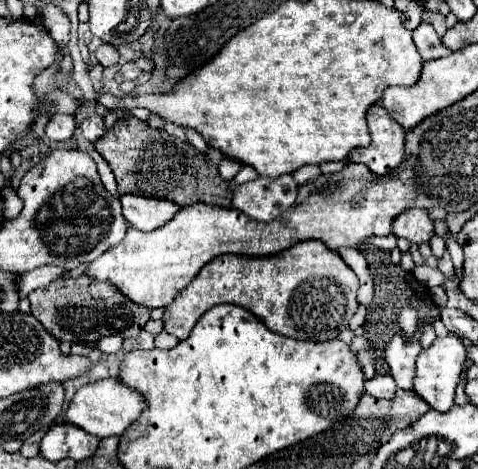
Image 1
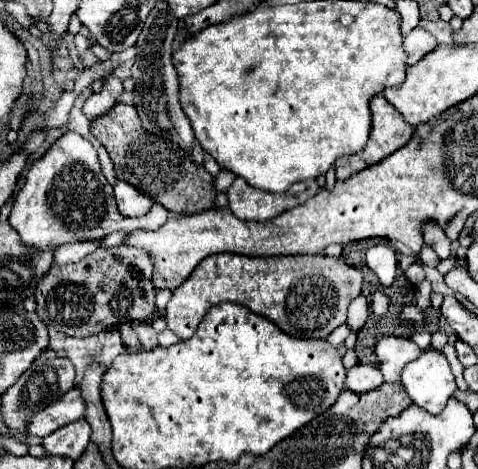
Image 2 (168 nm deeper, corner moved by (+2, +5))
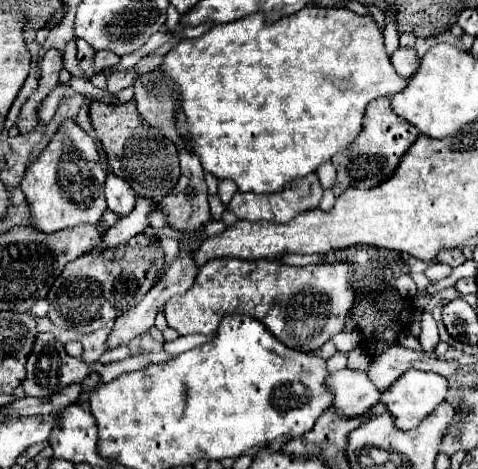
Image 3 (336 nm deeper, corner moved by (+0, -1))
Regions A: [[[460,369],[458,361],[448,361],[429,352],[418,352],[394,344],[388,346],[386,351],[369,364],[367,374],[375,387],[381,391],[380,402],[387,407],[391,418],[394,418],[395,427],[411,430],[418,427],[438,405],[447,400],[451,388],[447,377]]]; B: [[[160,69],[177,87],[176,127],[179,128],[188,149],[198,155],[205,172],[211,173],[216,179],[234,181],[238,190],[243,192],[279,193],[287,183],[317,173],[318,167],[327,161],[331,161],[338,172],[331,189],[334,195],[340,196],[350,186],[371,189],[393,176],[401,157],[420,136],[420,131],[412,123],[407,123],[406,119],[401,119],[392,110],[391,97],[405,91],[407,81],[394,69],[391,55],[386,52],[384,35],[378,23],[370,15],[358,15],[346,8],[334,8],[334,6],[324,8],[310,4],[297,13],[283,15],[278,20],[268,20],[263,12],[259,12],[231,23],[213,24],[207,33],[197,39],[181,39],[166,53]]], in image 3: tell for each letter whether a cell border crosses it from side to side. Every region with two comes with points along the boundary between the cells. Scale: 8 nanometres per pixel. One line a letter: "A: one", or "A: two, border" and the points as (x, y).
A: two, border (446, 377), (432, 370), (408, 369), (381, 392)
B: two, border (390, 98), (380, 96), (375, 98), (365, 108), (361, 130), (331, 160)

